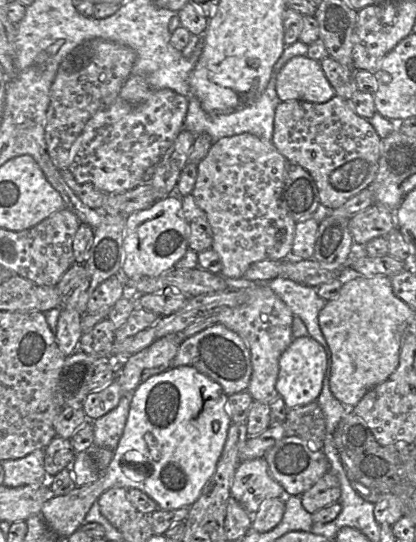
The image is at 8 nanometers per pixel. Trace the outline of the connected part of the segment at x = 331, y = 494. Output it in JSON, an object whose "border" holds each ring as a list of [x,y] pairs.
{"border":[[[328,471],[300,497],[304,509],[313,514],[323,507],[339,502],[340,495],[338,478]]]}

